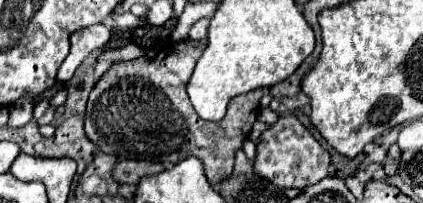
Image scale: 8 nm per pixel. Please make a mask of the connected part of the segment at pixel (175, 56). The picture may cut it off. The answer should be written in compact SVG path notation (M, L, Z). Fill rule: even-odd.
M184 39L164 45L156 59L132 59L112 65L90 91L86 107L86 137L118 159L144 159L154 163L178 163L184 157L198 157L204 163L206 177L218 185L232 173L234 153L248 137L256 111L260 109L262 89L234 97L222 121L210 123L196 115L186 93L194 65L206 47L206 39Z

